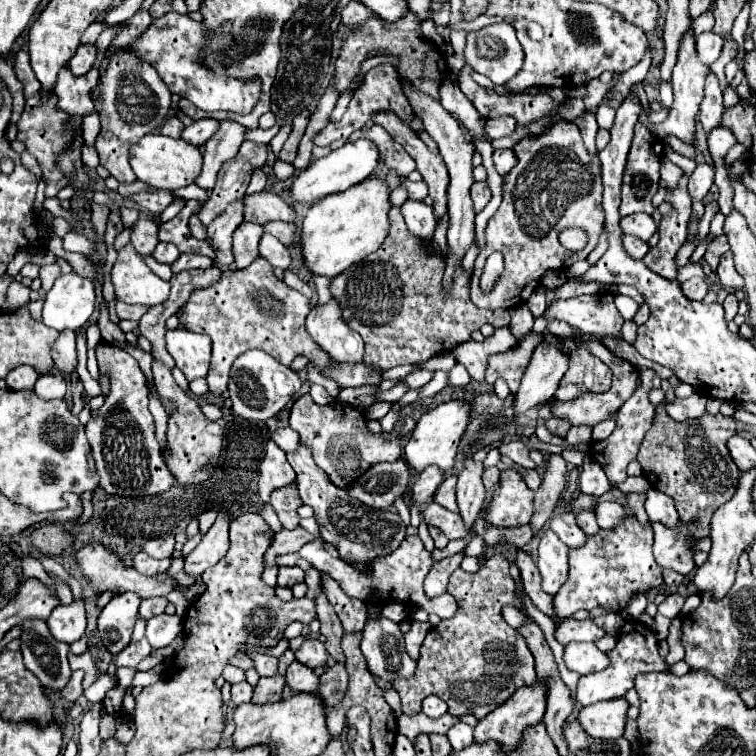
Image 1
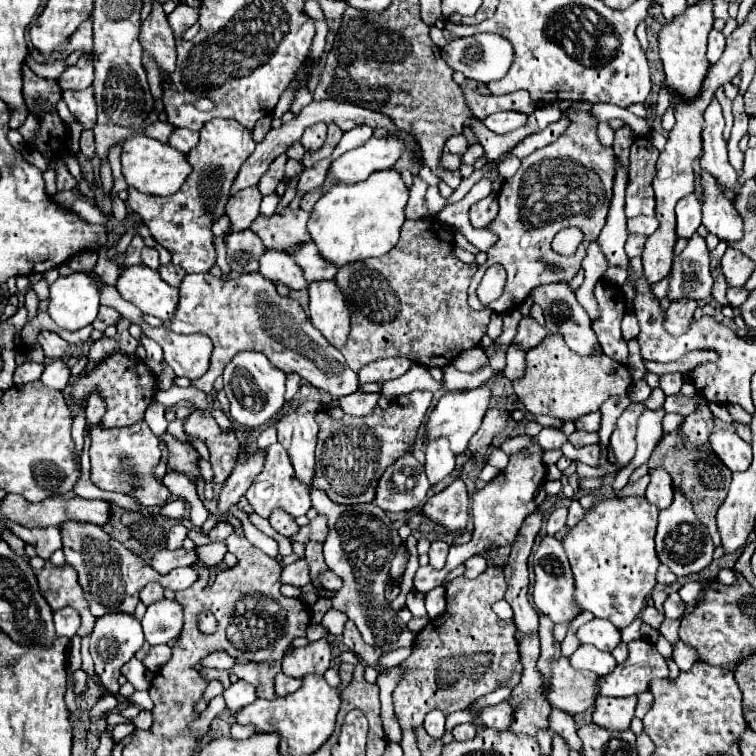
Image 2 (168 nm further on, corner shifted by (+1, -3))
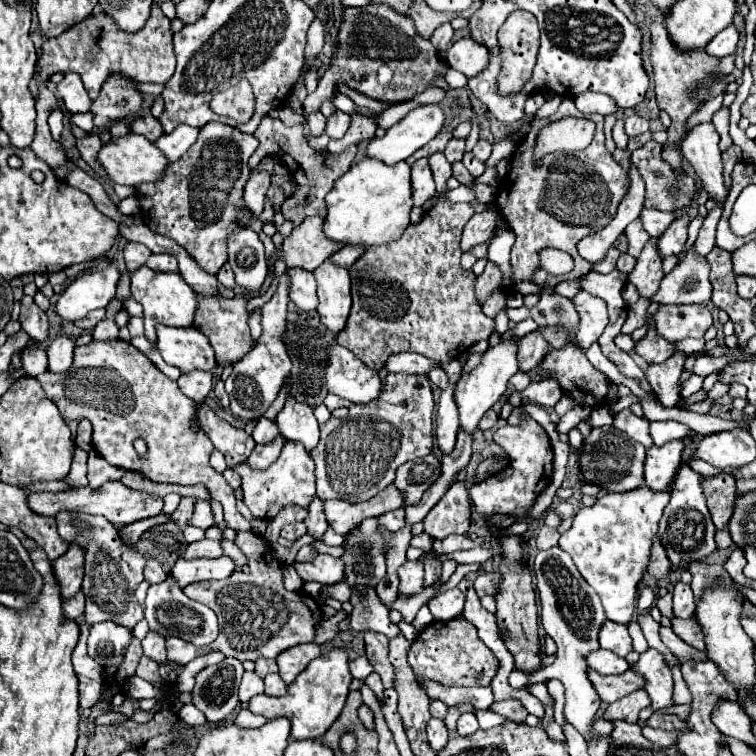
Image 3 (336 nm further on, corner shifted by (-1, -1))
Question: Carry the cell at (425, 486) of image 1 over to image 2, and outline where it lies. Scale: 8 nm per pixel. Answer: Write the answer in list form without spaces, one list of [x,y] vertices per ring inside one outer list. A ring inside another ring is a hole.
[[[434,440],[432,444],[428,444],[424,470],[426,470],[426,478],[428,478],[428,482],[432,486],[442,482],[446,476],[452,474],[452,470],[454,470],[454,454],[450,452],[446,440]]]

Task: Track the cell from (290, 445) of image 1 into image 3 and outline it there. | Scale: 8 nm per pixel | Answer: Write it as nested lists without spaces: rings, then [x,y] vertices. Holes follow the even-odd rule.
[[[260,418],[260,422],[256,424],[254,432],[252,432],[252,438],[256,440],[256,444],[266,444],[270,442],[270,438],[274,438],[274,434],[278,434],[278,426],[266,418]]]

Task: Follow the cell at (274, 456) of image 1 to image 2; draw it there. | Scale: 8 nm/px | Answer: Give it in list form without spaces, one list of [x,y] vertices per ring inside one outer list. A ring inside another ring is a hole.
[[[276,442],[272,446],[266,448],[266,458],[264,458],[264,468],[262,472],[254,478],[252,486],[246,492],[248,502],[252,504],[254,512],[260,514],[262,518],[268,518],[272,508],[284,508],[290,516],[304,516],[310,510],[310,500],[308,500],[308,490],[304,488],[304,484],[300,484],[294,476],[292,464],[288,454],[284,452],[284,448]]]

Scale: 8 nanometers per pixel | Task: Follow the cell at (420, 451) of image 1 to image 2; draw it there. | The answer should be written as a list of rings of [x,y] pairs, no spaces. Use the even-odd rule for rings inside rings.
[[[474,388],[474,390],[464,390],[464,392],[446,392],[436,408],[430,412],[428,422],[426,422],[426,442],[438,440],[438,438],[446,438],[450,442],[450,450],[458,456],[466,450],[468,440],[474,436],[474,432],[480,428],[482,418],[488,410],[488,402],[490,402],[490,390],[488,388]]]

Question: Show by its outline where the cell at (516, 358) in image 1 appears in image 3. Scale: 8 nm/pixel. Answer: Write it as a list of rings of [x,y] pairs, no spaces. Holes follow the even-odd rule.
[[[564,346],[562,350],[550,350],[540,366],[540,372],[550,372],[564,392],[586,406],[598,406],[608,394],[610,382],[590,366],[588,358],[576,346]]]

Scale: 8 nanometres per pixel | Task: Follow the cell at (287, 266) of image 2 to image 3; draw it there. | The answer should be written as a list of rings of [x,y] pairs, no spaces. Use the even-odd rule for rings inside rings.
[[[288,270],[290,274],[290,300],[304,312],[312,312],[318,306],[316,280],[312,272],[306,270]]]

